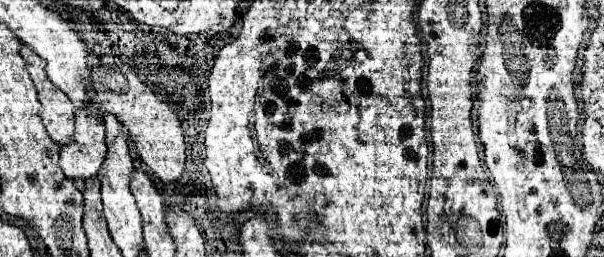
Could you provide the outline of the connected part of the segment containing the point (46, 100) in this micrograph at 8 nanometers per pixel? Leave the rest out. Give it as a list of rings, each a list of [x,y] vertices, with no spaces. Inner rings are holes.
[[[23,45],[21,47],[21,57],[27,63],[29,75],[37,87],[39,93],[39,115],[41,121],[47,129],[49,135],[61,135],[61,145],[67,143],[73,135],[75,129],[75,107],[71,103],[71,99],[67,99],[67,95],[63,91],[59,91],[45,73],[45,63],[43,59],[39,59],[39,55],[35,55],[35,51],[31,51],[31,47]]]

